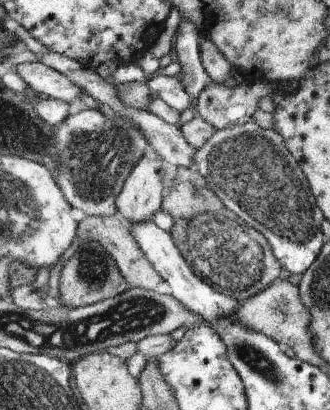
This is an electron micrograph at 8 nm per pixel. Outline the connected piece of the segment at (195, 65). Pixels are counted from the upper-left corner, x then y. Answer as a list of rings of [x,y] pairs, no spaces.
[[[181,16],[180,26],[178,26],[173,43],[176,60],[182,66],[181,83],[192,99],[196,99],[206,86],[212,84],[212,78],[202,66],[199,37],[196,24],[192,24],[188,18]]]

